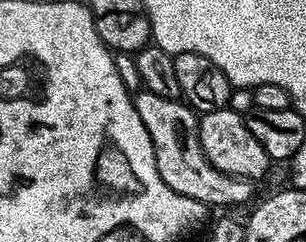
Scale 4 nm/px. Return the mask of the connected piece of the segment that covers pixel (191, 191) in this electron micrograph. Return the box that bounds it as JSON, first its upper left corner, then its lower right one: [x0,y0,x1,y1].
[134,88,253,208]

